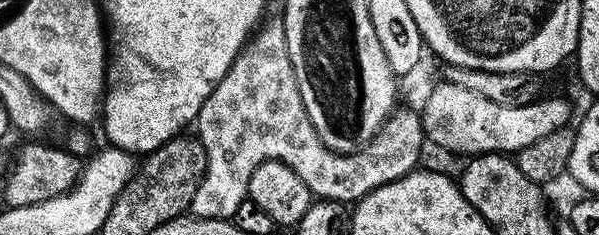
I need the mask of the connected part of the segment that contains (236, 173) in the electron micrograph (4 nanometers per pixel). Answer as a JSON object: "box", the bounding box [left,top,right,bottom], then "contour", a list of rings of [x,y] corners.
{"box":[188,17,427,219],"contour":[[[277,17],[267,22],[241,47],[241,53],[231,68],[197,113],[195,134],[206,149],[206,174],[188,206],[192,217],[232,219],[239,204],[247,201],[251,172],[255,172],[255,168],[264,162],[287,164],[287,168],[291,168],[291,172],[295,172],[295,176],[299,176],[299,180],[303,180],[303,184],[307,184],[307,188],[318,199],[346,204],[356,204],[375,188],[399,180],[418,169],[420,162],[417,161],[421,158],[421,149],[427,146],[427,139],[420,113],[416,109],[394,109],[382,124],[381,131],[356,154],[336,154],[334,150],[328,150],[323,140],[319,140],[311,124],[311,116],[307,116],[307,108],[303,108],[303,96],[299,96],[299,84],[295,84],[295,68],[291,68],[291,56],[287,52],[284,21]]]}

